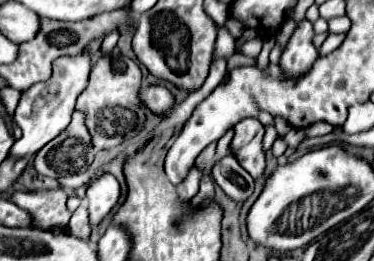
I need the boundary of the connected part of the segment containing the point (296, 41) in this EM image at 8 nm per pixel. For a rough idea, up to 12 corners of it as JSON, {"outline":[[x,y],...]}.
{"outline":[[303,19],[289,37],[279,65],[303,75],[319,57],[313,23]]}

